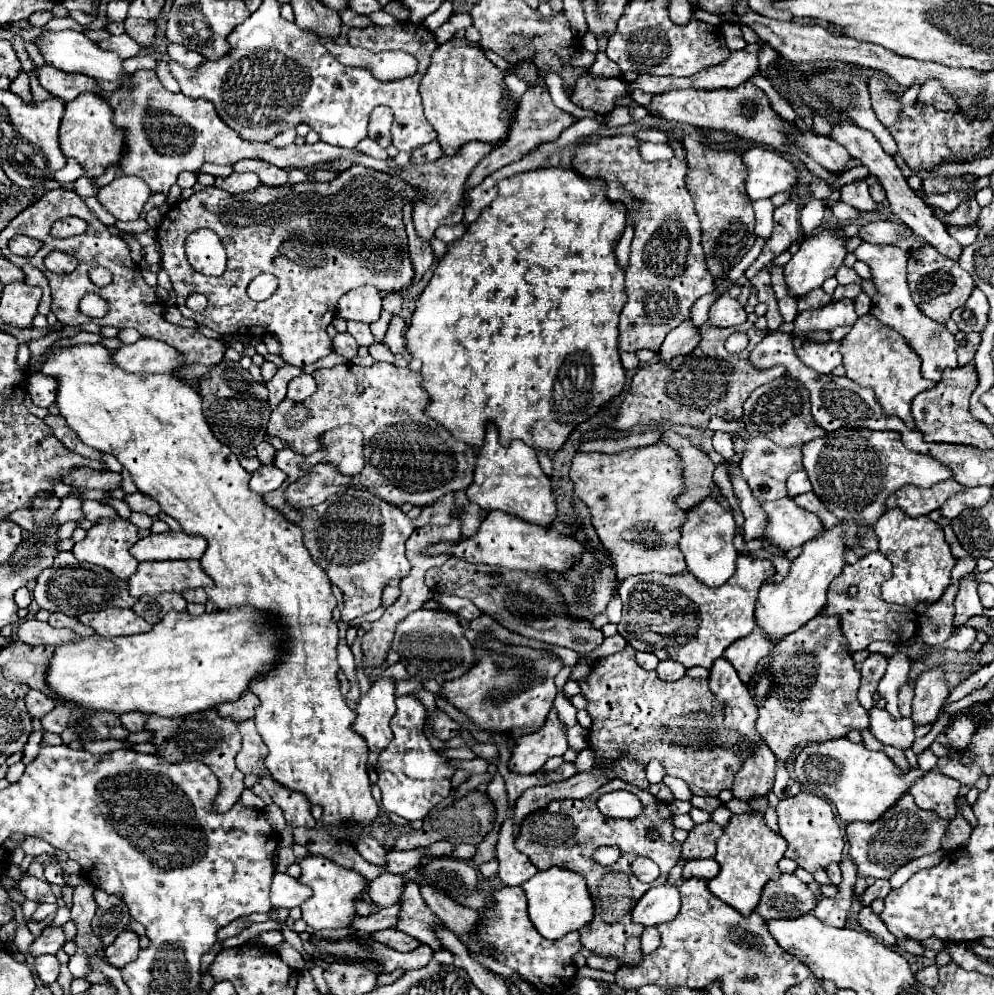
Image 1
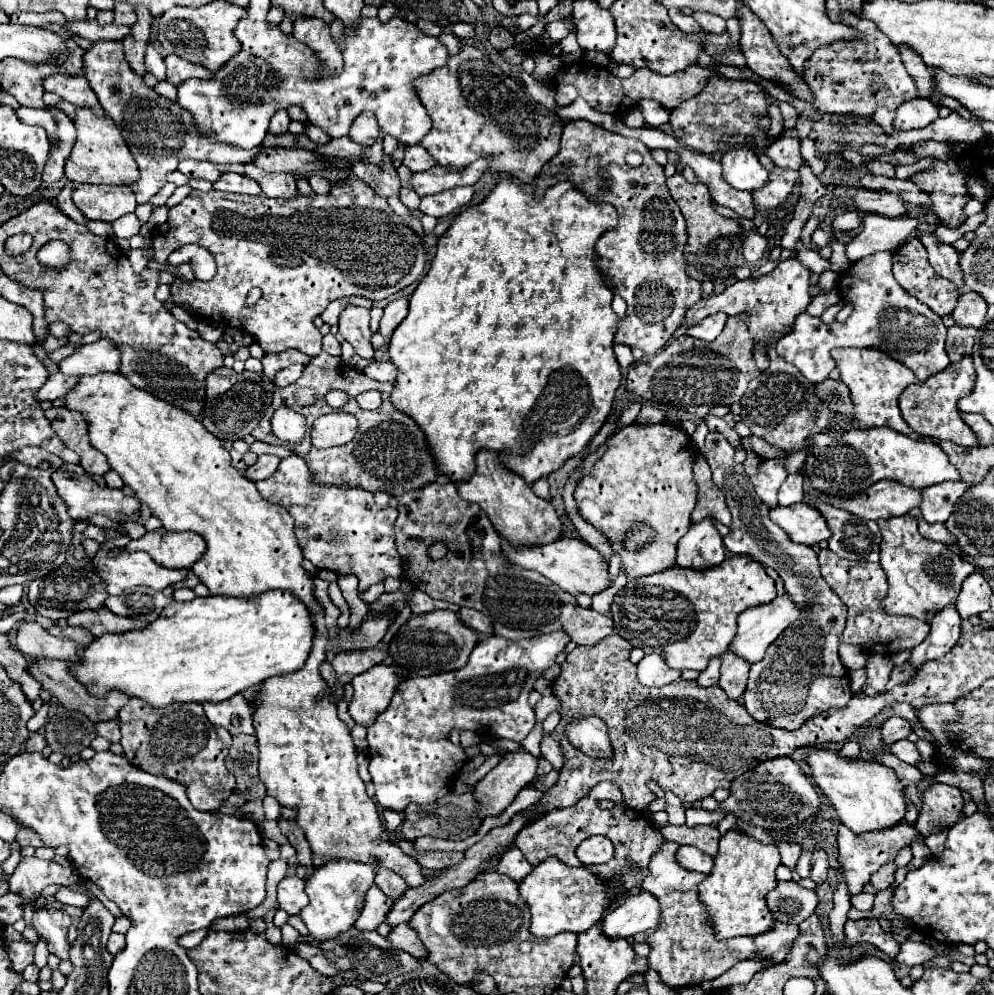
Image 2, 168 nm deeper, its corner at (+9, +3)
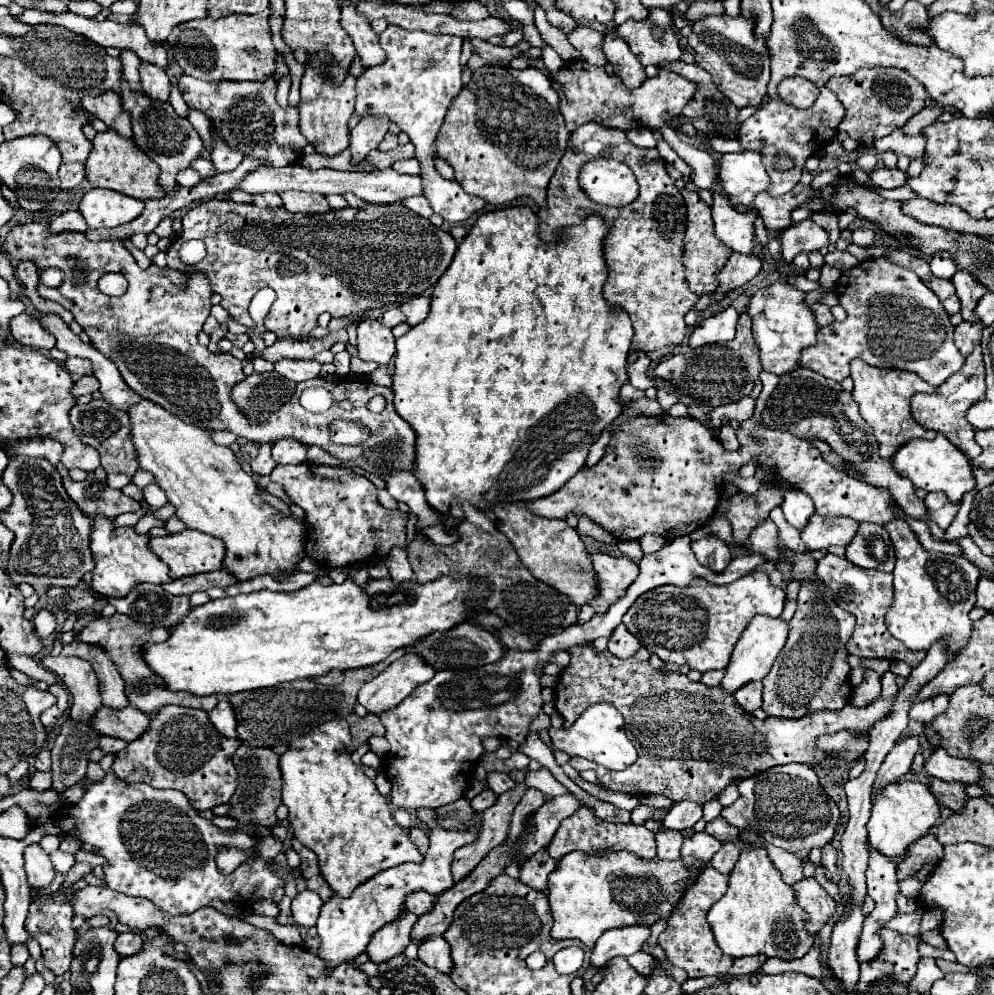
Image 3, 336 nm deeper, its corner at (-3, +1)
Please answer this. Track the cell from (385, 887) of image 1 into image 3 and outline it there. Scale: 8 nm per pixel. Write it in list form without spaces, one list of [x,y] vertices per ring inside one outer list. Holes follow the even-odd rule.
[[[402,910],[402,914],[396,920],[384,924],[372,936],[372,940],[370,940],[368,948],[366,948],[370,960],[374,964],[380,964],[380,962],[384,962],[384,960],[388,960],[388,958],[404,952],[404,948],[410,942],[410,938],[408,938],[410,928],[414,926],[416,920],[418,918],[414,914],[410,914],[410,910]]]

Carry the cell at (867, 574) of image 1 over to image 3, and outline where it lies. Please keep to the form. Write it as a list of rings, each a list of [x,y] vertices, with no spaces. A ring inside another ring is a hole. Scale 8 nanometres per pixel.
[[[826,554],[822,560],[818,560],[816,574],[832,588],[836,594],[836,602],[852,612],[856,616],[856,630],[846,644],[848,654],[856,654],[862,658],[886,658],[886,660],[902,660],[910,666],[918,666],[926,658],[926,652],[912,652],[906,650],[902,642],[898,642],[886,626],[886,612],[892,606],[892,574],[882,570],[864,570],[860,566],[854,566],[846,558]]]

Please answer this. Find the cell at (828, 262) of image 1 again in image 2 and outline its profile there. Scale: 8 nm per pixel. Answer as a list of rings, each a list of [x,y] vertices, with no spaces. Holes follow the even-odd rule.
[[[788,258],[780,262],[770,274],[760,276],[760,278],[748,278],[740,280],[732,286],[726,288],[726,292],[710,298],[702,298],[698,304],[694,304],[686,316],[682,326],[688,328],[692,324],[698,324],[702,318],[716,314],[716,312],[726,312],[728,316],[738,316],[738,314],[748,314],[750,322],[750,334],[754,336],[756,344],[766,344],[764,350],[784,334],[790,334],[794,328],[794,320],[798,314],[802,314],[808,304],[810,304],[810,270],[804,268],[796,258]]]

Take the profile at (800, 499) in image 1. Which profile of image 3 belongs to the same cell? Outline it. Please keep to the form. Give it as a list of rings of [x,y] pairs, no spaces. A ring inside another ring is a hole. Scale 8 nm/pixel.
[[[860,524],[858,534],[846,546],[846,558],[860,568],[892,572],[894,546],[888,538],[888,530],[878,524]]]

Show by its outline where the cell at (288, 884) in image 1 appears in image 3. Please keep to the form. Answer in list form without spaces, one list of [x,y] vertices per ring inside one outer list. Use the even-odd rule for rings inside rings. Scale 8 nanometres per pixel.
[[[302,890],[294,900],[292,900],[292,918],[294,922],[310,928],[316,924],[316,918],[320,914],[322,900],[314,890]]]

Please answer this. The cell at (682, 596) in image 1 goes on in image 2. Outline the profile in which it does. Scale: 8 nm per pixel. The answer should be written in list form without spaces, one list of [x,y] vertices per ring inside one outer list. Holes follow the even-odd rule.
[[[732,556],[720,566],[710,570],[690,570],[690,568],[668,568],[652,576],[642,576],[638,580],[628,580],[628,584],[614,596],[612,620],[616,634],[628,640],[634,648],[652,648],[662,660],[676,670],[704,670],[710,658],[726,652],[728,644],[736,634],[736,616],[746,608],[768,604],[776,598],[774,580],[764,572],[764,566],[748,556]]]

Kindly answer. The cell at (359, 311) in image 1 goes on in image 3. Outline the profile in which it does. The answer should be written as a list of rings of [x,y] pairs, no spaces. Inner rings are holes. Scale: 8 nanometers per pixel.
[[[378,320],[358,322],[358,358],[374,360],[380,366],[388,366],[394,356],[394,336],[390,328],[382,326]]]

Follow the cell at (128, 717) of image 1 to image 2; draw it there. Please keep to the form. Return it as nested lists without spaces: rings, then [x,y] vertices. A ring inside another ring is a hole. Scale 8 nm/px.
[[[118,718],[116,720],[108,720],[108,722],[100,722],[96,724],[96,734],[110,740],[110,742],[118,742],[120,740],[120,728],[118,728]]]

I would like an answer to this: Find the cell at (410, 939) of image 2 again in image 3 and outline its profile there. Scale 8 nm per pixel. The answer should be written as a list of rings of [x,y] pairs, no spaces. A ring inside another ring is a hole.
[[[430,936],[424,938],[418,944],[418,958],[426,964],[432,966],[444,974],[450,974],[450,946],[442,936]]]

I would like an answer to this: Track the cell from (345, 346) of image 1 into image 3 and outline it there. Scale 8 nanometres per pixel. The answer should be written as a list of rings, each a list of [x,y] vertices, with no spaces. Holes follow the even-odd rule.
[[[342,350],[334,356],[334,366],[336,366],[336,374],[348,374],[350,372],[350,352]]]

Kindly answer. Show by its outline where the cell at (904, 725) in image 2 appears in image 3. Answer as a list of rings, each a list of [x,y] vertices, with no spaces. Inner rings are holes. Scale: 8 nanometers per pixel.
[[[918,736],[900,738],[896,742],[896,746],[890,750],[890,754],[886,756],[884,764],[880,766],[876,782],[874,782],[874,790],[882,788],[882,786],[886,786],[890,782],[896,782],[906,772],[910,772],[910,766],[912,766],[912,760],[914,760],[914,754],[918,752],[918,748],[920,748]]]

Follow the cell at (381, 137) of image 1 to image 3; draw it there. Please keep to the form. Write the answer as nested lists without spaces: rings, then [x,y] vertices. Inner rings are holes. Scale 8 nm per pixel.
[[[366,116],[362,118],[354,130],[350,132],[350,152],[352,152],[352,162],[362,160],[370,150],[376,150],[380,142],[384,140],[384,134],[388,132],[386,118],[382,116]]]

